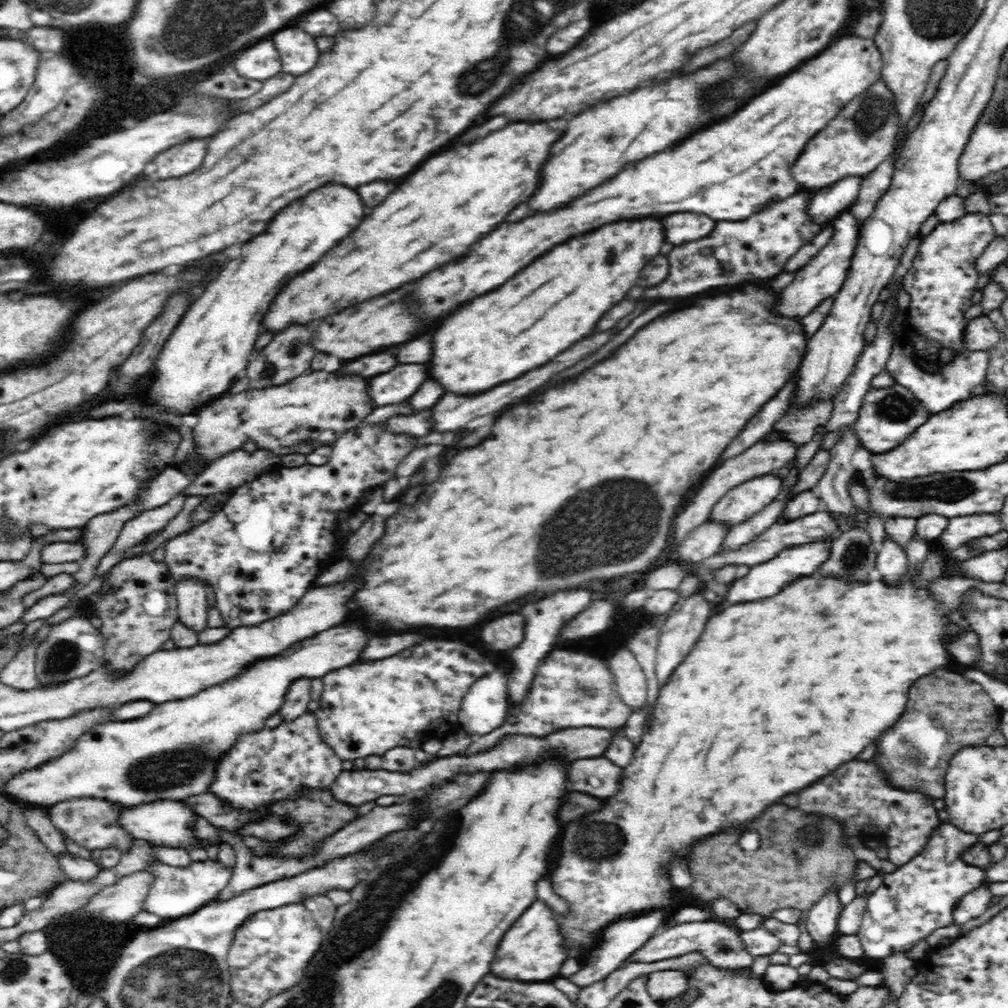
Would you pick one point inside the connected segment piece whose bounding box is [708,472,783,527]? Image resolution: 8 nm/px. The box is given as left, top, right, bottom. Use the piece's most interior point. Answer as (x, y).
(740, 503)

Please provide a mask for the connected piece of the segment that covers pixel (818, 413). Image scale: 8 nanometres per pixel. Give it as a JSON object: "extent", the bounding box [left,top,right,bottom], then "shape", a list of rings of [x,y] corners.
{"extent":[776,402,832,448],"shape":[[[818,402],[808,409],[793,409],[791,414],[784,414],[776,422],[776,428],[784,433],[786,442],[796,443],[800,448],[812,442],[818,432],[823,432],[832,409],[832,402]]]}

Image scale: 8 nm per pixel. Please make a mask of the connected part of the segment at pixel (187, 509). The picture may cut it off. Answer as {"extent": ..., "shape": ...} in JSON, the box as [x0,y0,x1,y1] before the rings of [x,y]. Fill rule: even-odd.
{"extent":[132,495,205,557],"shape":[[[199,495],[187,496],[186,500],[184,500],[182,510],[178,512],[178,516],[169,520],[162,532],[153,537],[151,541],[144,543],[144,546],[132,557],[137,557],[145,553],[150,554],[152,550],[156,549],[156,544],[165,544],[169,539],[191,530],[192,516],[195,508],[204,501],[204,498],[205,497]]]}

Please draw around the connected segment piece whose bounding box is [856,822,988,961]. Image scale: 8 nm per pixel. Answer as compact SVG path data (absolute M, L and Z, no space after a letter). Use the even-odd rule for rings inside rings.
M942 822L940 830L926 844L924 854L936 862L910 862L891 873L885 874L881 885L867 898L867 907L857 937L864 946L864 954L871 959L904 952L926 940L936 928L954 923L952 912L960 898L980 888L988 881L984 869L968 866L962 854L980 843L979 835L964 832L952 823ZM904 874L912 878L904 878Z

